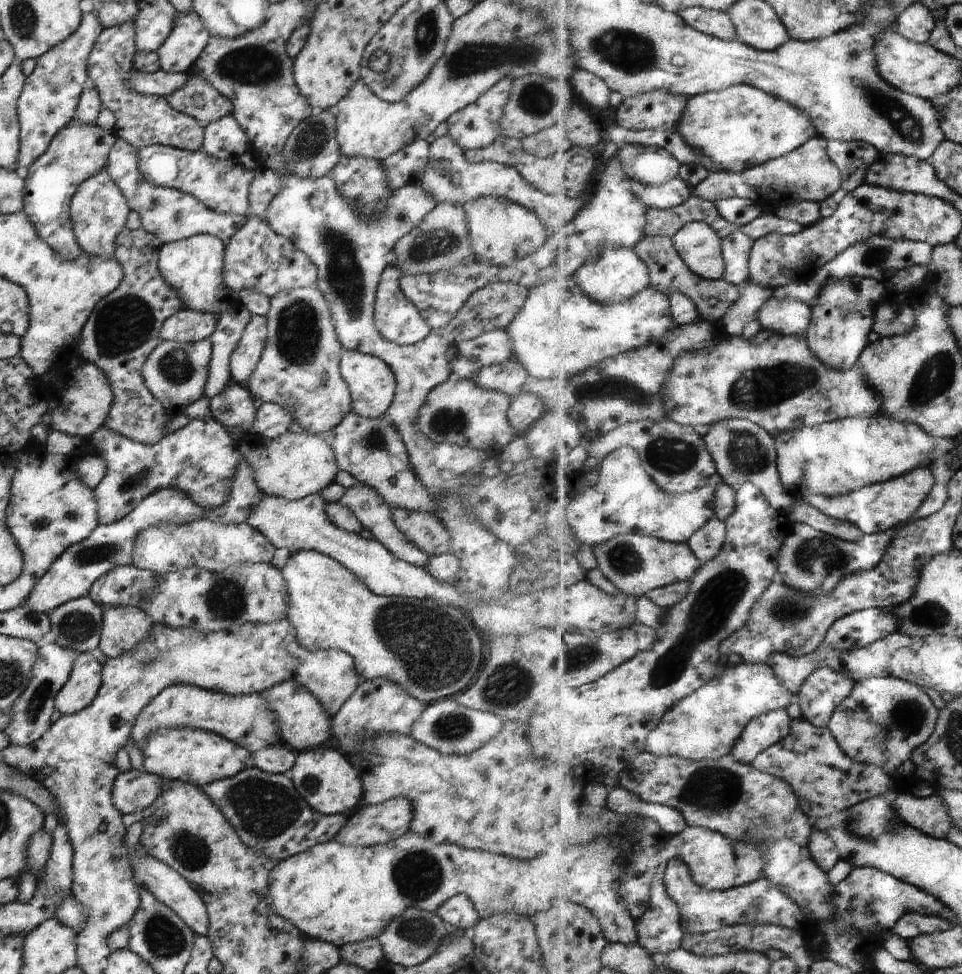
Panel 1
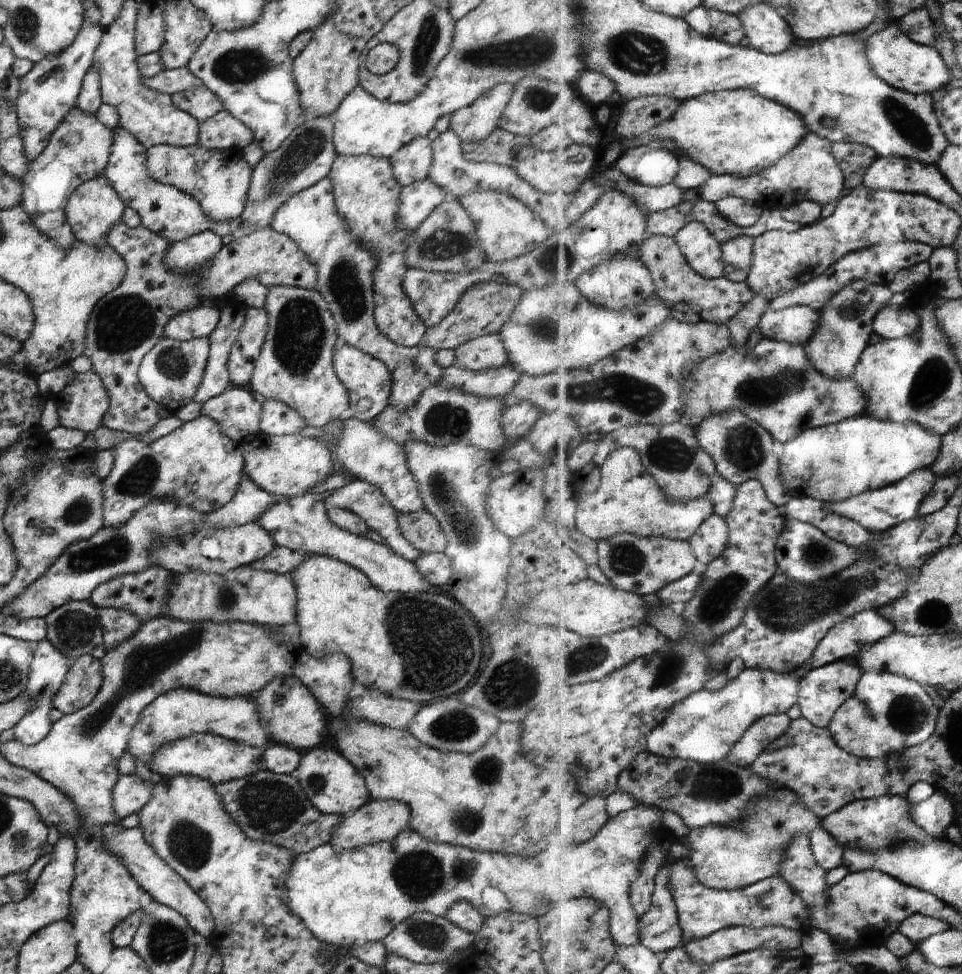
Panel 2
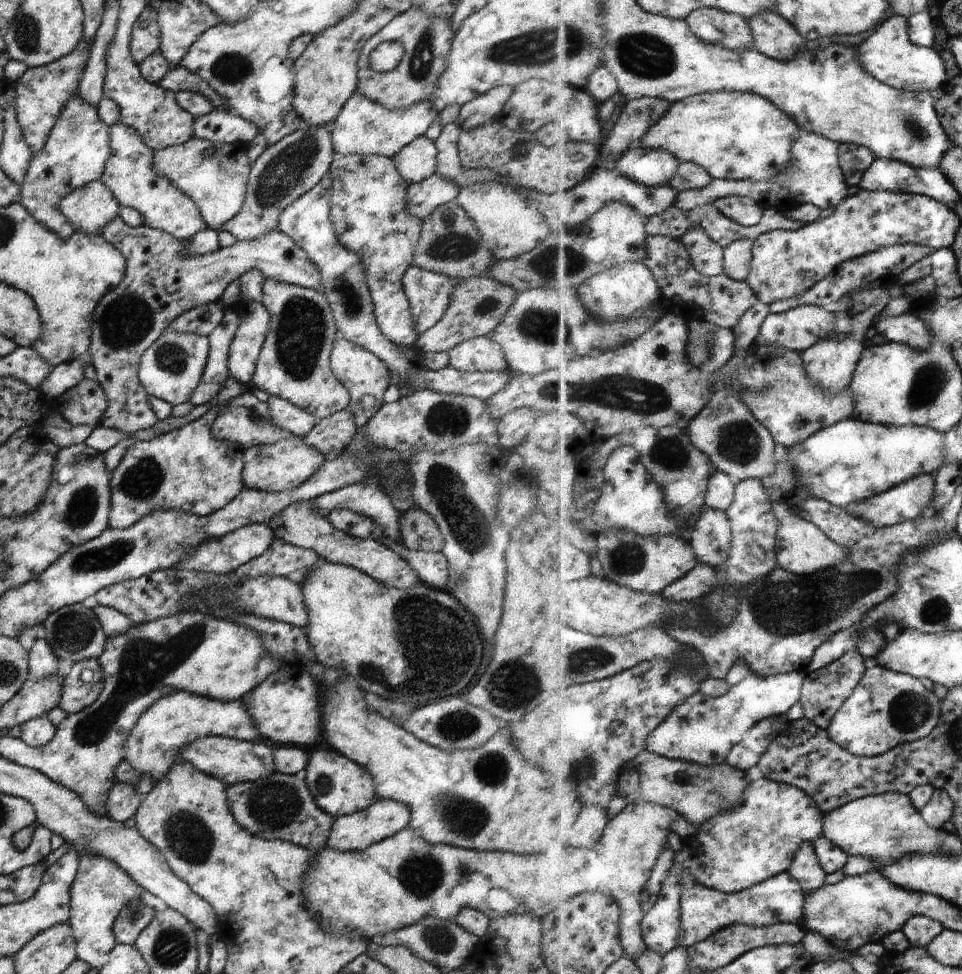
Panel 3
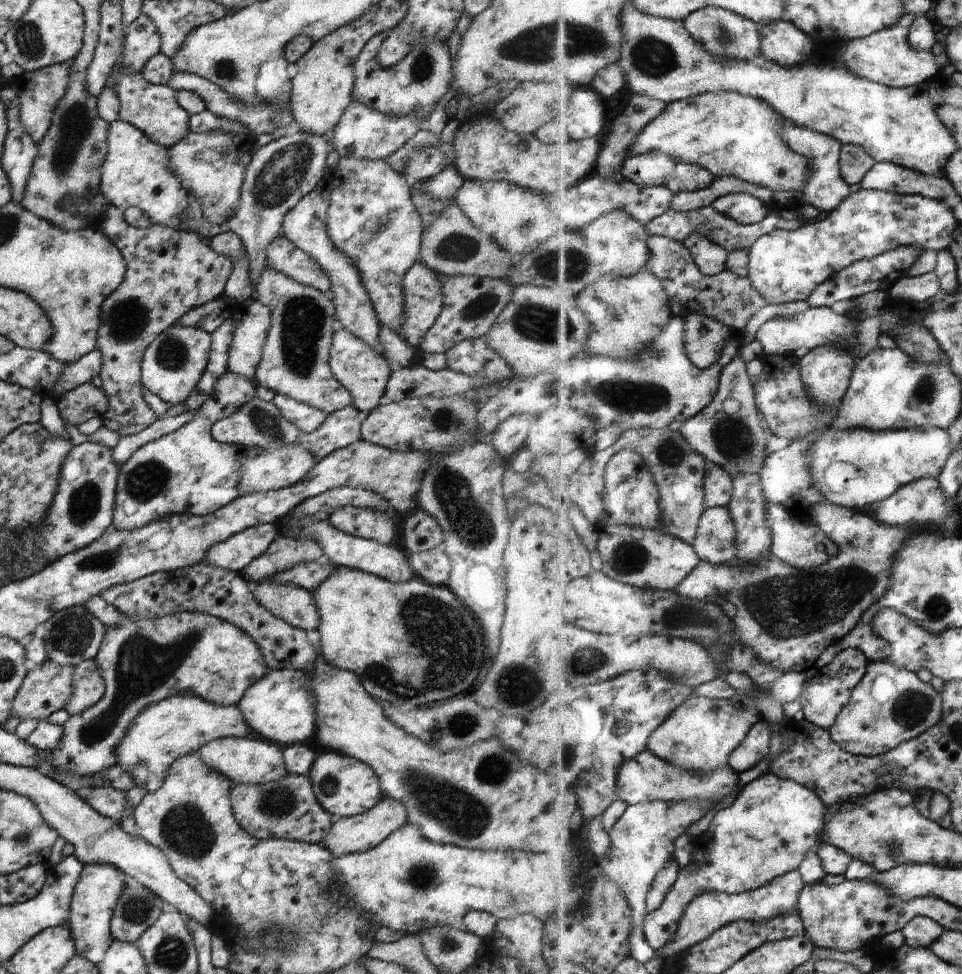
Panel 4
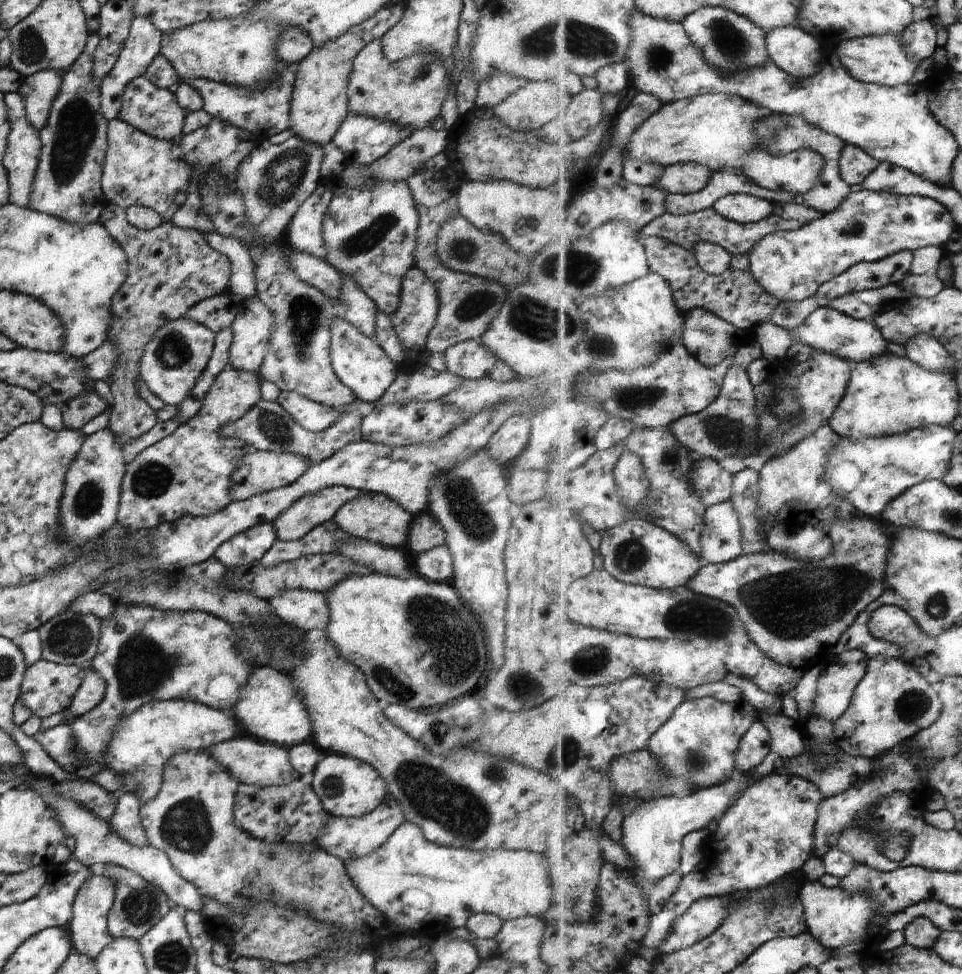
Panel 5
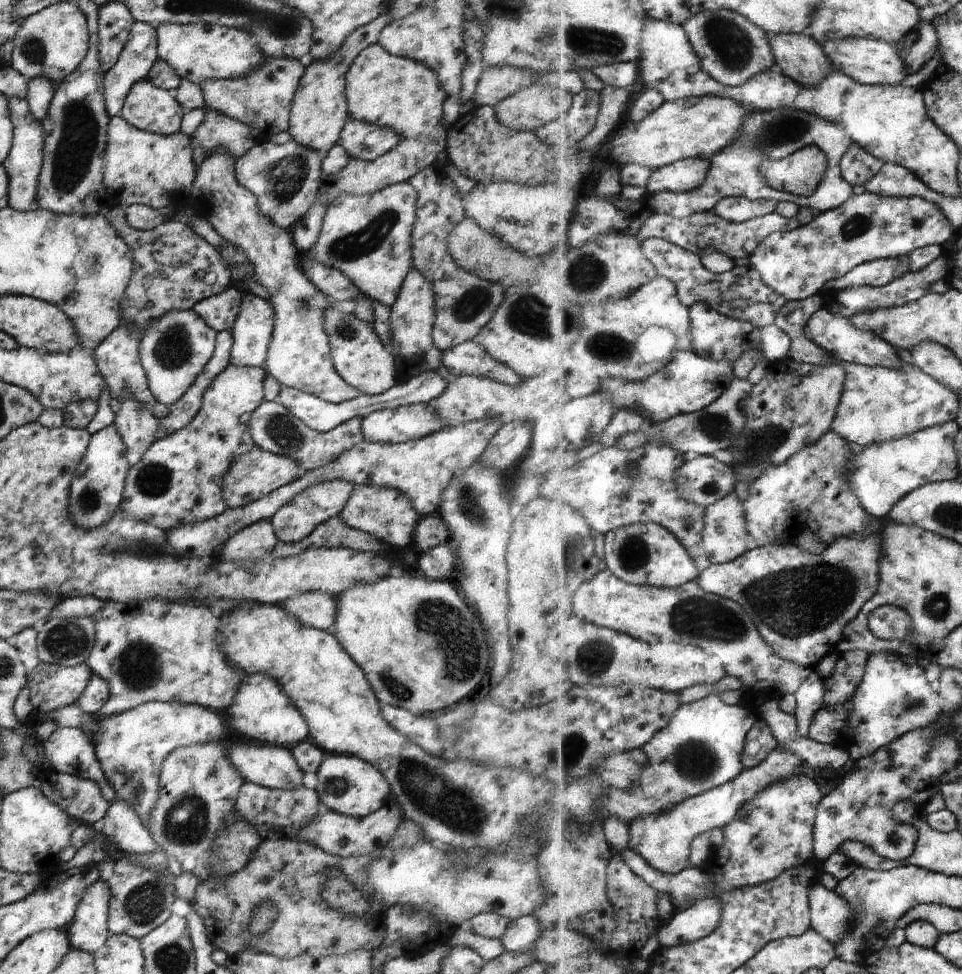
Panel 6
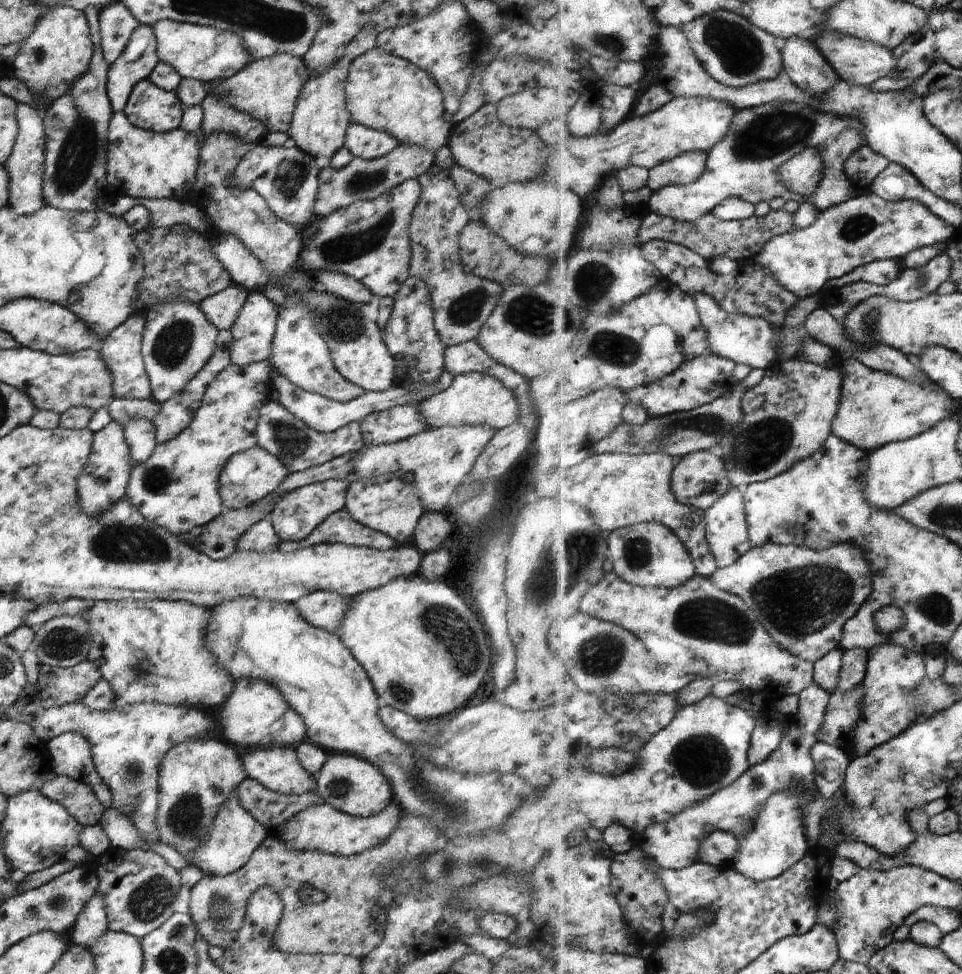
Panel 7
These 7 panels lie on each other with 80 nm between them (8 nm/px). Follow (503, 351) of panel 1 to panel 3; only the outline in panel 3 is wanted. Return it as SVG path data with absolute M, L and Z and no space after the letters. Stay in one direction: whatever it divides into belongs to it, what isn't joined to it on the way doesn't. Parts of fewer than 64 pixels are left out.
M488 336L461 341L446 351L448 366L458 371L501 371L510 373L502 350Z

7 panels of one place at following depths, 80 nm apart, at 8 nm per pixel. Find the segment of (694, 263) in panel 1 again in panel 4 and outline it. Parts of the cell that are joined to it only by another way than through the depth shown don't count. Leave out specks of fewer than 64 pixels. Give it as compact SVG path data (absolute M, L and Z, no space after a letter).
M693 233L684 243L703 274L718 275L727 270L728 252L720 244L699 233Z

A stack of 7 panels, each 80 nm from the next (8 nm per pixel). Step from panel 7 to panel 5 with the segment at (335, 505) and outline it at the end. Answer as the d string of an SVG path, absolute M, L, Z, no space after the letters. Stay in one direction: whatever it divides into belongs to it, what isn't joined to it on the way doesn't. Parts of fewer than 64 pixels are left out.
M333 485L302 496L270 522L275 538L296 541L318 524L331 521L337 509L345 502L364 494L346 486Z

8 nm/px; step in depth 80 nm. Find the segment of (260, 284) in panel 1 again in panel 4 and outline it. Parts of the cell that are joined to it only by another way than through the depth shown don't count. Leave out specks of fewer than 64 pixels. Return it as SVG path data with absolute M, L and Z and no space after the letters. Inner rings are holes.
M113 205L105 207L104 213L97 216L97 220L94 226L113 243L126 264L121 284L101 303L95 348L100 352L102 365L98 375L108 402L107 410L101 416L103 426L124 437L141 432L157 418L141 394L143 386L140 381L140 360L143 351L160 332L175 324L191 307L221 296L232 263L229 256L214 251L196 232L180 231L163 225L136 229L124 221L122 209ZM279 234L266 248L266 266L279 271L306 287L329 294L330 282L326 272L305 252L293 246Z

